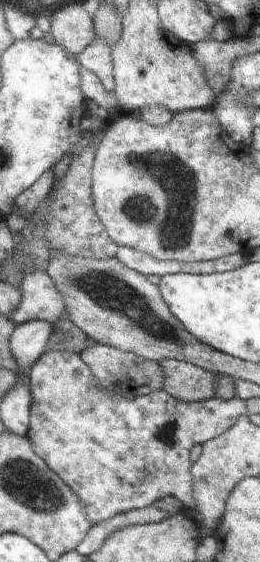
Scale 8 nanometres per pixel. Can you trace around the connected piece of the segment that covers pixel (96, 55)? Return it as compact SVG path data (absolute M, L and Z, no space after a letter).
M96 37L94 41L77 56L77 61L81 67L88 69L88 71L94 73L94 75L100 79L102 87L104 87L108 93L115 93L111 47L108 47L102 39Z

